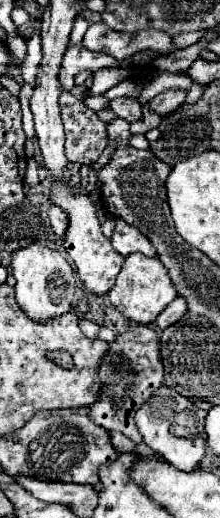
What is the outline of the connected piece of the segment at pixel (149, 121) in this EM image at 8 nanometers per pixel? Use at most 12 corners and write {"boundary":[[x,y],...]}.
{"boundary":[[143,104],[143,116],[131,124],[131,134],[145,134],[161,124],[161,116]]}

